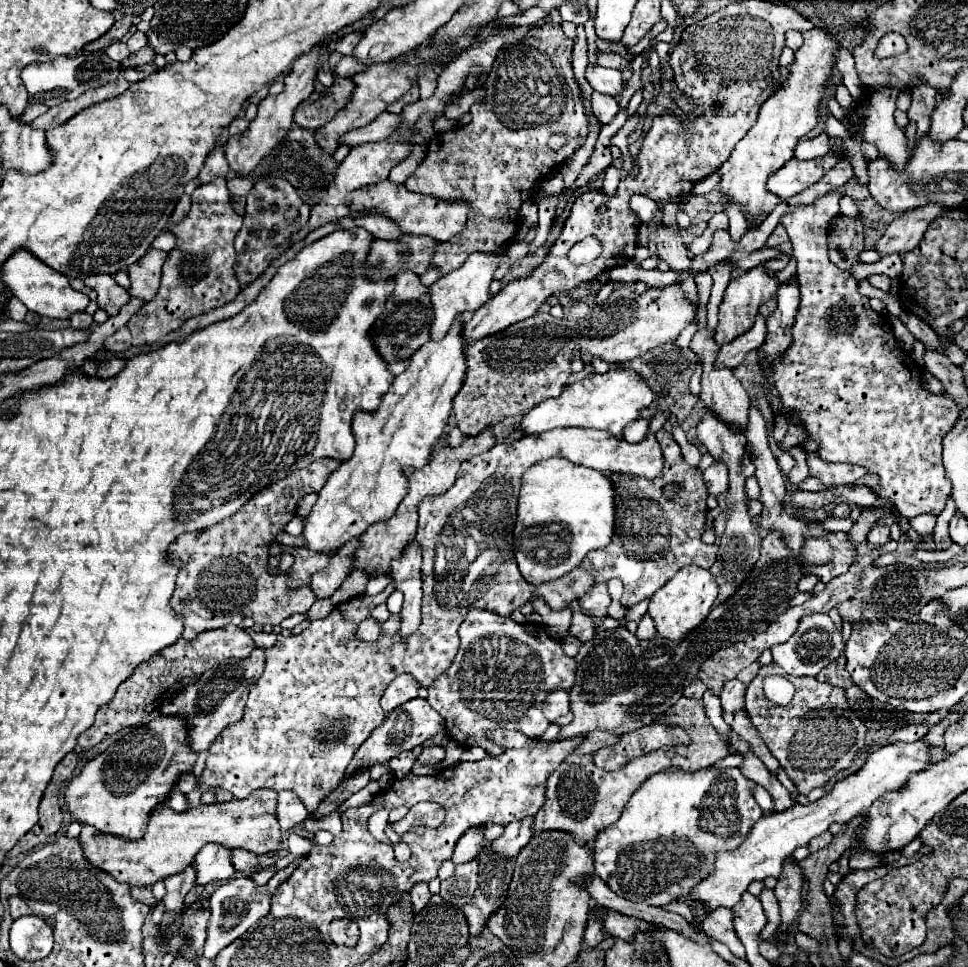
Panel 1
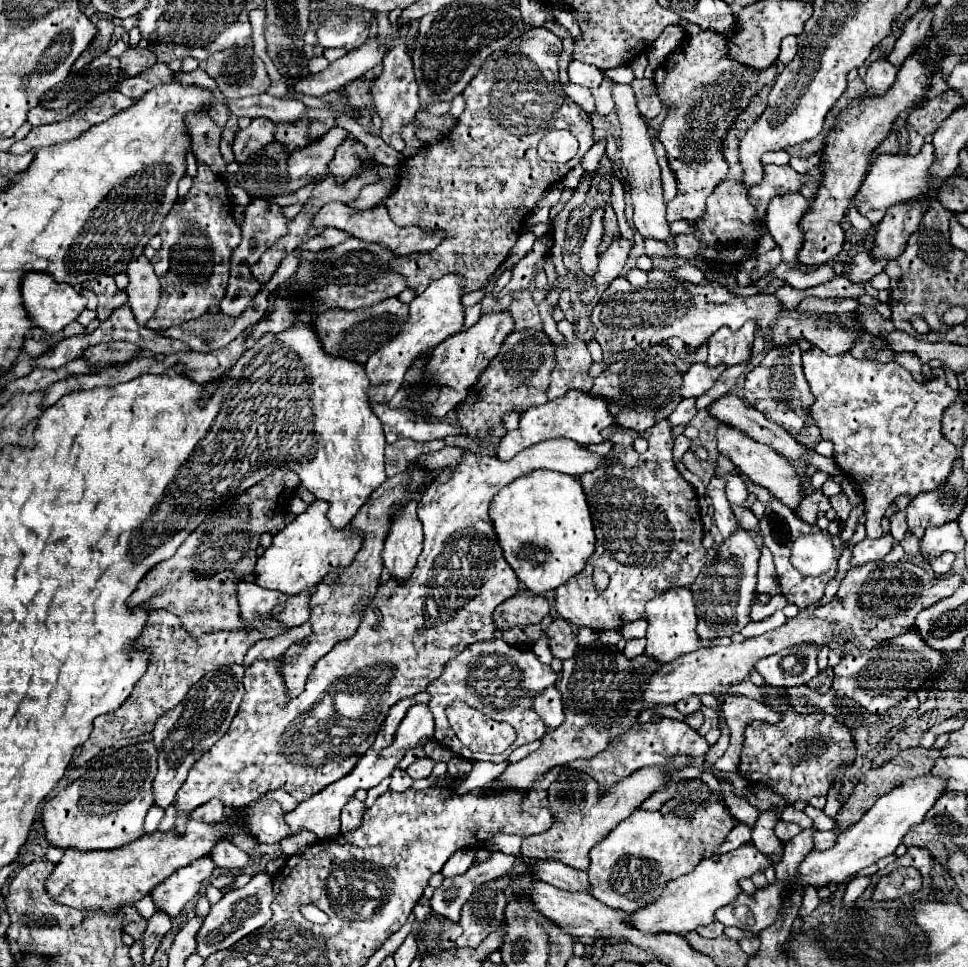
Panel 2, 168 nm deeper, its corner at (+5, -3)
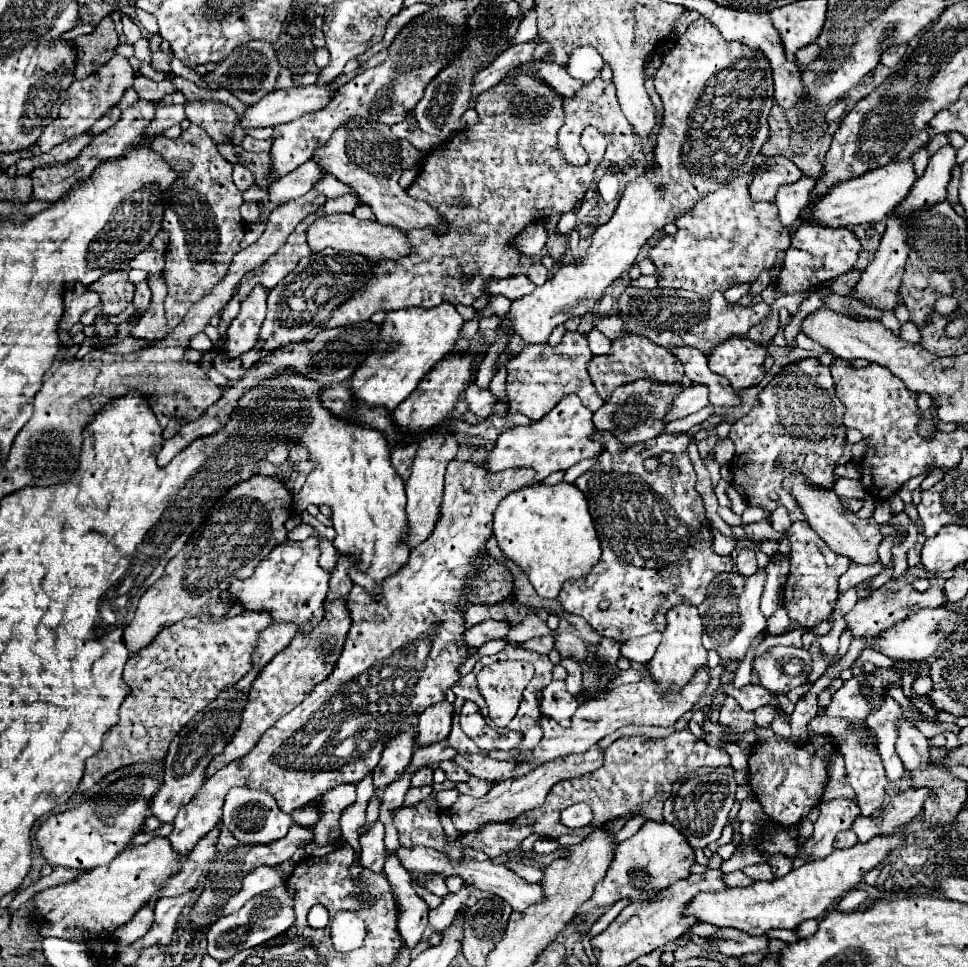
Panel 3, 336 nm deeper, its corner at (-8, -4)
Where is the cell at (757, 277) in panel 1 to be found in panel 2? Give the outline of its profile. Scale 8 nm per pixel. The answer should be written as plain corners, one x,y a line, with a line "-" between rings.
750,320
736,332
730,328
720,328
714,332
708,340
708,366
718,366
722,362
734,366
744,362
754,342
754,326
756,324

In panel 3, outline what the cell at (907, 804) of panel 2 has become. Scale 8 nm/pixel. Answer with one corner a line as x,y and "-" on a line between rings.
899,829
895,835
875,837
869,843
857,843
851,849
835,849
831,855
803,863
787,875
771,881
755,881
749,887
699,893
687,903
683,915
693,915
701,923
715,927
735,927
749,935
763,935
769,929
795,929
807,919
817,919
837,899
841,899
843,893
855,889
863,875
877,867
891,849
901,845
901,841
903,829

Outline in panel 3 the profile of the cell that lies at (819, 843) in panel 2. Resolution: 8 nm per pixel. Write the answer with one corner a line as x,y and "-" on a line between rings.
845,831
835,837
835,849
847,849
853,847
855,843
857,843
857,835
853,831

